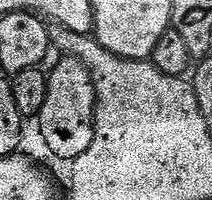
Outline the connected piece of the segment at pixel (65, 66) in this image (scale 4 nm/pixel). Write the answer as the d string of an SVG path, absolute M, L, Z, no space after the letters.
M66 55L48 73L47 102L39 117L41 123L41 140L49 147L53 156L72 162L87 150L93 140L93 119L97 96L93 92L91 69L76 56Z

